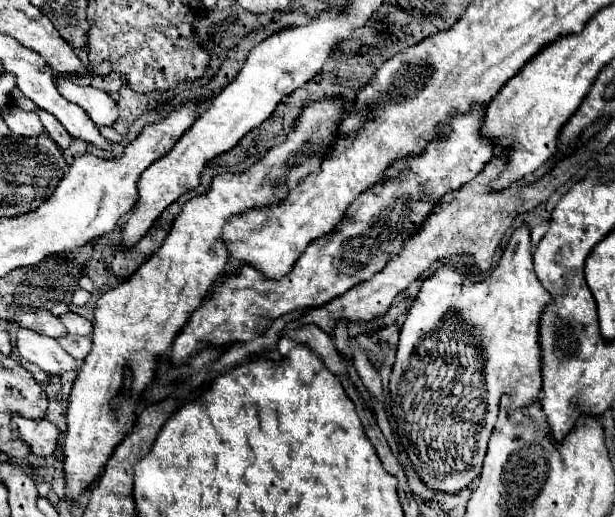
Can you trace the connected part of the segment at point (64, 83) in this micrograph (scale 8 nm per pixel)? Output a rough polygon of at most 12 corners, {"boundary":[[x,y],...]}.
{"boundary":[[57,79],[65,99],[77,103],[93,123],[113,125],[119,117],[109,93],[71,79]]}

